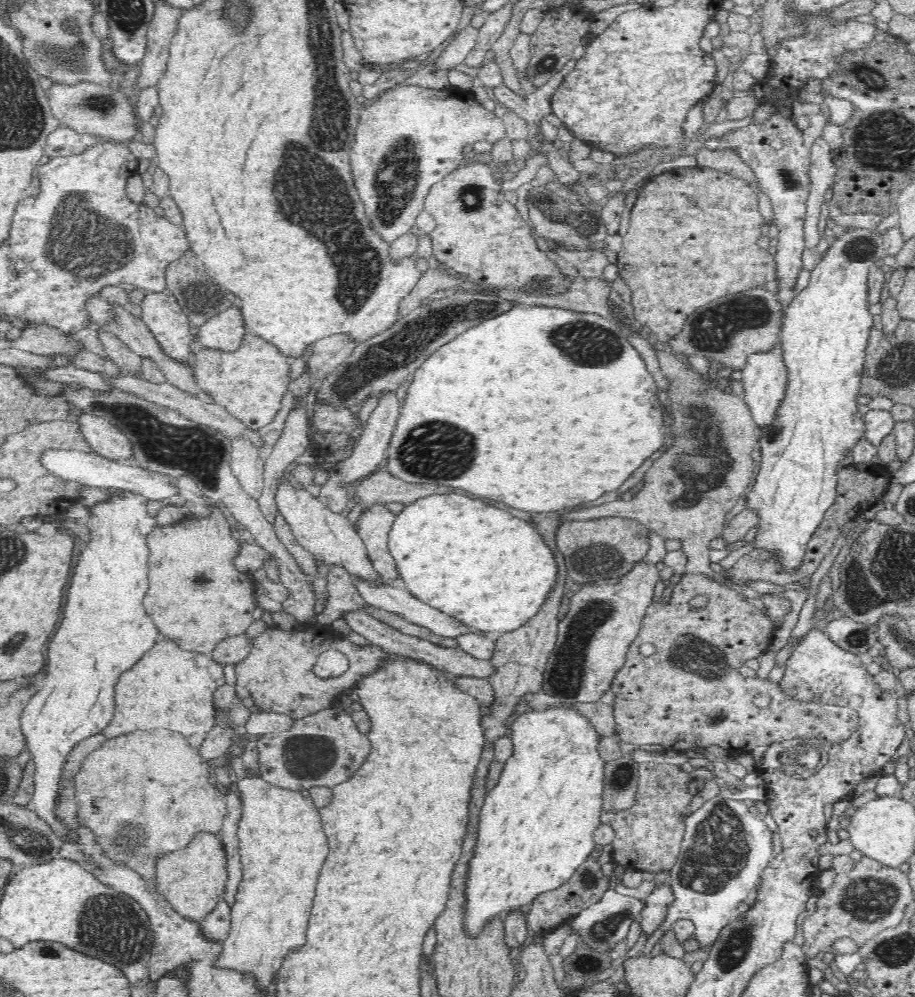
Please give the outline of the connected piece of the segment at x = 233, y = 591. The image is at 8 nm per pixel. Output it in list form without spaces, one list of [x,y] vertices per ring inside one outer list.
[[[204,499],[202,508],[206,510],[206,514],[188,514],[176,522],[156,523],[147,532],[145,543],[148,549],[148,570],[141,603],[160,634],[166,634],[176,646],[184,650],[208,654],[218,641],[238,636],[247,628],[253,621],[252,613],[256,601],[251,573],[234,565],[241,544],[232,536],[232,524],[220,508],[220,499]]]

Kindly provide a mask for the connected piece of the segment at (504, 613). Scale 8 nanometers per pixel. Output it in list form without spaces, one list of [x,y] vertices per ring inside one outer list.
[[[429,492],[414,497],[409,503],[402,503],[402,508],[396,514],[393,514],[390,530],[387,532],[387,547],[393,558],[396,578],[402,580],[404,588],[414,598],[425,602],[428,606],[433,606],[444,614],[448,614],[448,616],[458,620],[458,623],[462,626],[478,631],[490,631],[494,634],[516,628],[518,625],[524,624],[532,616],[531,614],[536,610],[536,606],[540,604],[548,584],[553,581],[554,571],[556,570],[550,547],[528,522],[512,516],[510,512],[506,512],[506,510],[502,510],[498,506],[490,506],[490,502],[487,500],[472,496],[472,494],[462,494],[462,492]]]

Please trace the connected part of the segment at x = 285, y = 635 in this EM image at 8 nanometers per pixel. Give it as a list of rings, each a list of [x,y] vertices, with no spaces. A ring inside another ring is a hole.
[[[286,626],[268,628],[250,640],[249,653],[234,666],[237,684],[246,687],[251,694],[250,703],[259,710],[274,709],[288,713],[294,718],[304,716],[308,710],[316,708],[314,701],[319,701],[326,708],[333,707],[334,701],[346,689],[354,685],[366,675],[378,672],[385,663],[390,664],[398,657],[394,653],[385,652],[382,647],[370,643],[360,646],[338,639],[338,650],[342,650],[348,658],[356,658],[356,667],[351,667],[351,675],[320,678],[312,669],[318,655],[330,648],[332,639],[318,642],[314,630],[293,634]],[[310,698],[310,700],[308,700]],[[304,699],[304,702],[302,702]]]

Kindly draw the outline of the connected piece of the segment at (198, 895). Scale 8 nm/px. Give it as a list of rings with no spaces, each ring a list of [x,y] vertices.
[[[196,833],[192,840],[179,850],[168,851],[162,856],[156,858],[154,862],[154,881],[152,885],[154,890],[165,899],[167,902],[182,918],[190,922],[196,922],[202,918],[206,911],[211,909],[215,903],[217,896],[224,890],[226,880],[225,870],[225,855],[221,846],[220,838],[214,833]]]

